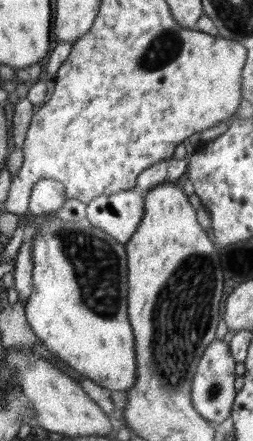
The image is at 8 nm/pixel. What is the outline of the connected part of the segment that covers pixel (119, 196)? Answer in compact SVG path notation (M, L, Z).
M135 189L97 196L87 204L89 222L123 245L129 242L144 214L144 194Z

